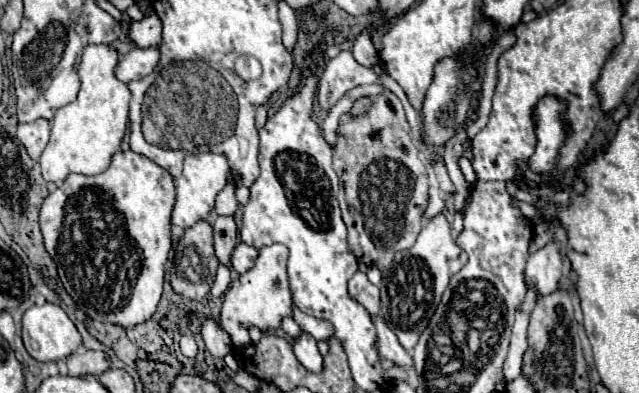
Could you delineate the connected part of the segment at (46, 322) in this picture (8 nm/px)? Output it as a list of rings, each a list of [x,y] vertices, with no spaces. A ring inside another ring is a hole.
[[[54,303],[34,305],[24,313],[24,317],[22,317],[22,339],[24,339],[26,351],[36,361],[66,359],[68,355],[72,355],[72,351],[76,351],[82,345],[82,337],[80,337],[76,325],[66,315],[66,311],[60,305],[54,305]]]

